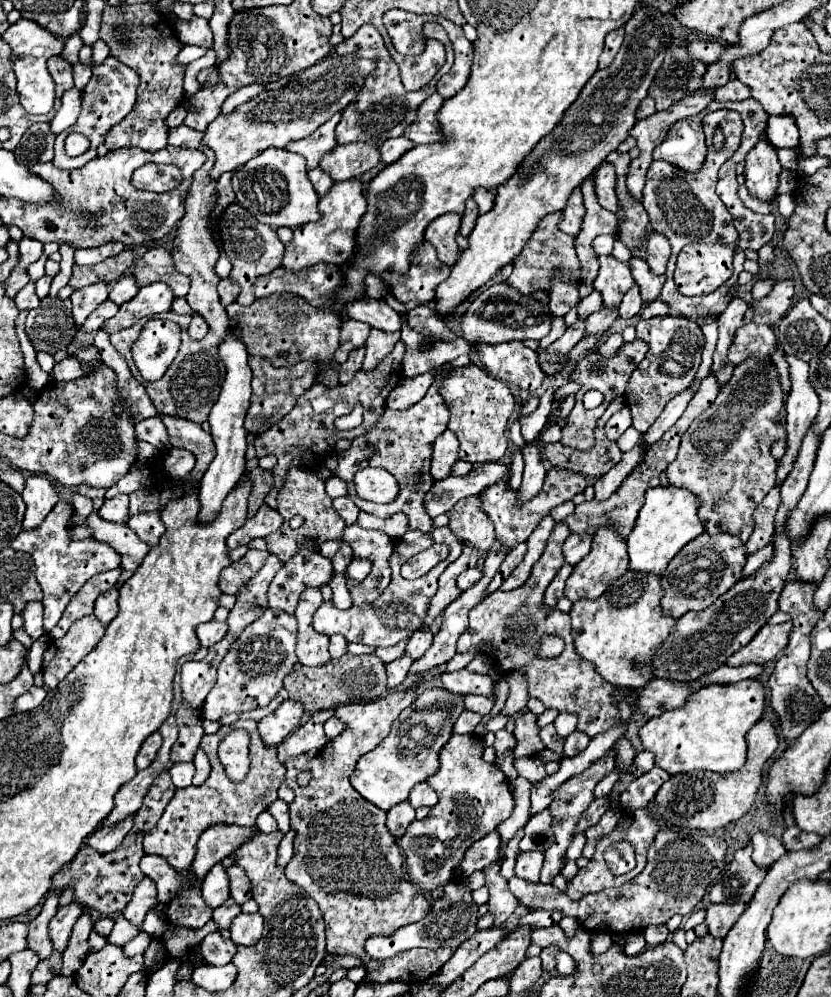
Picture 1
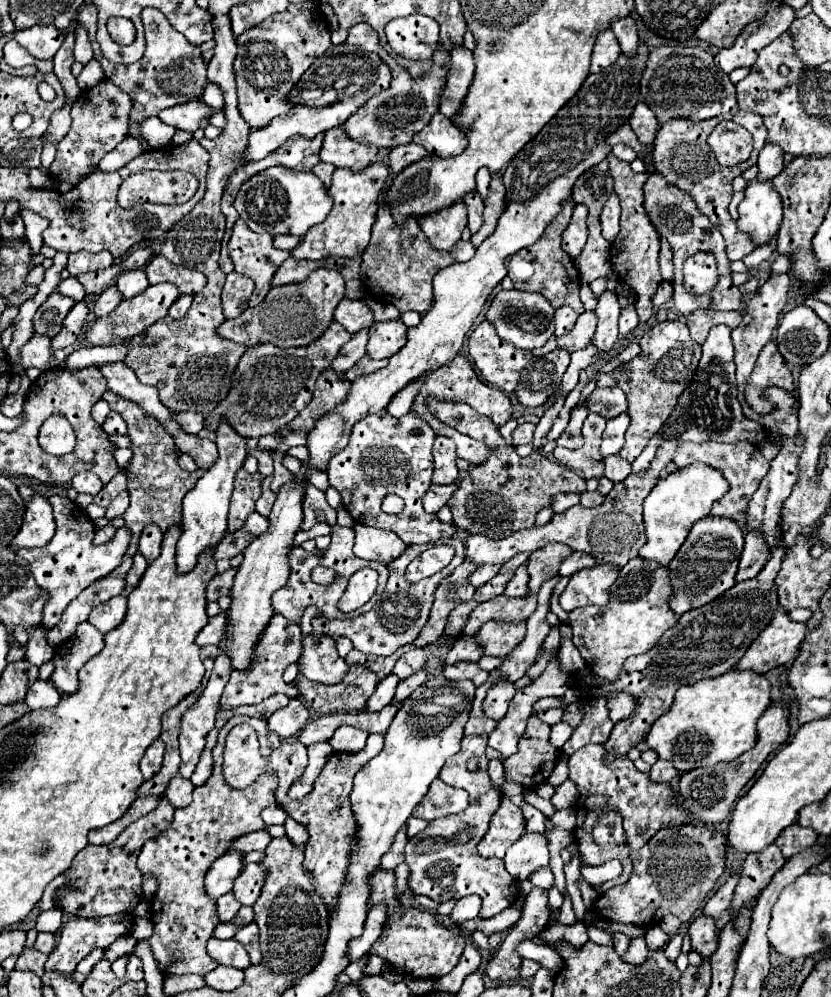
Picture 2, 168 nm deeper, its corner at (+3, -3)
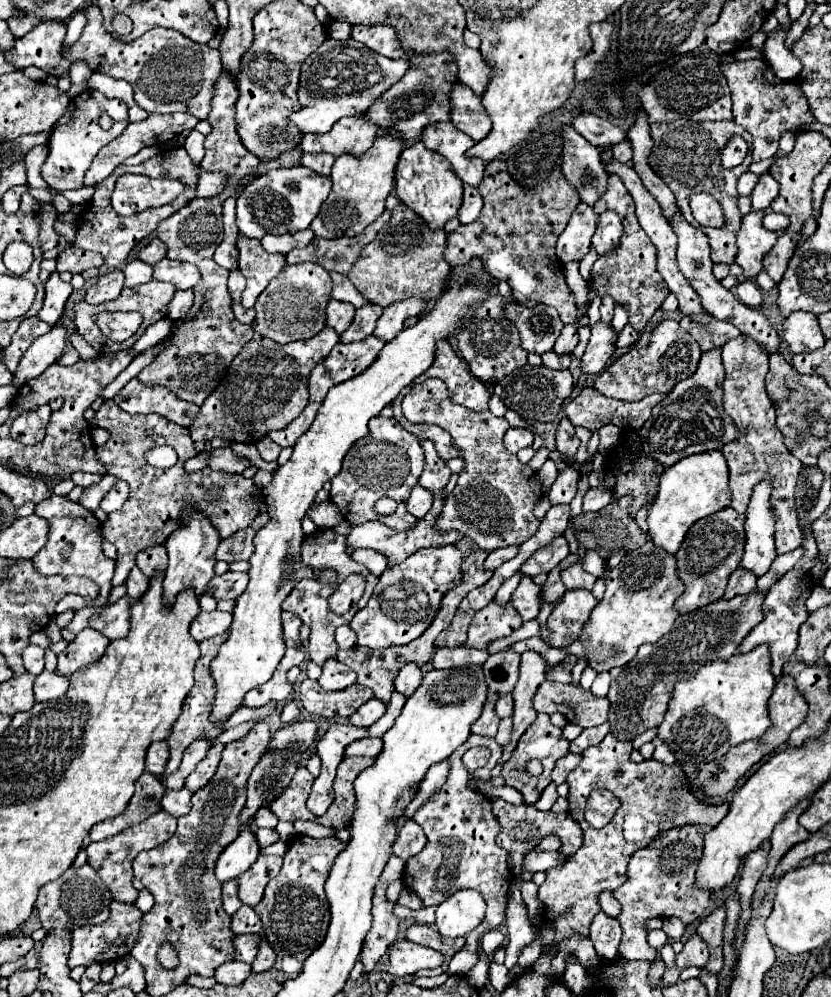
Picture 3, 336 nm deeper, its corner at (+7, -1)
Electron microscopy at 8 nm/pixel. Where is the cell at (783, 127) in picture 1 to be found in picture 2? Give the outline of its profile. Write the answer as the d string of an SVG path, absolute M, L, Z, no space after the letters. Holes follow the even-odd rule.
M766 143L758 155L758 177L760 179L774 179L776 173L784 169L784 151L778 143Z

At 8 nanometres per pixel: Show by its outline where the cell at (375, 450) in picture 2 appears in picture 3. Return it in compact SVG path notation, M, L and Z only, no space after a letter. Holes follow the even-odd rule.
M382 415L374 417L368 427L370 427L370 433L350 447L348 455L344 457L340 475L332 479L330 501L340 509L340 513L350 525L378 521L394 531L406 531L418 523L418 519L406 511L406 499L412 487L418 483L420 471L424 469L424 463L422 463L424 451L420 447L420 439L408 433L394 419L386 419ZM380 497L392 497L398 503L396 513L376 515L372 511L372 503L376 503L376 499Z

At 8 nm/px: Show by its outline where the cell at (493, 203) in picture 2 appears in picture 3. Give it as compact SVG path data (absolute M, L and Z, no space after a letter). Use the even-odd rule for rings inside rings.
M494 159L486 165L478 191L484 199L480 217L446 235L446 261L456 267L480 259L486 273L512 287L512 295L518 303L524 307L534 307L538 303L552 305L558 309L564 323L574 323L574 295L564 281L564 265L556 259L554 247L572 211L580 203L576 187L564 179L560 167L554 167L548 179L540 181L534 189L522 187L510 177L506 161Z

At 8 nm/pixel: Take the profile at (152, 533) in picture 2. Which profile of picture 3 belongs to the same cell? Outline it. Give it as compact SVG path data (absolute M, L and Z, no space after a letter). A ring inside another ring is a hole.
M150 547L148 551L136 557L136 565L148 579L152 579L154 573L164 573L166 571L166 547Z

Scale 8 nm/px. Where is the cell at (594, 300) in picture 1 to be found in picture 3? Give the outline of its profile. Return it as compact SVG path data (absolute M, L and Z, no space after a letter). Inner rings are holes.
M548 351L542 355L542 363L546 365L546 369L552 369L552 371L562 371L562 369L570 369L572 367L572 357L566 355L566 357L560 357L556 355L554 351Z

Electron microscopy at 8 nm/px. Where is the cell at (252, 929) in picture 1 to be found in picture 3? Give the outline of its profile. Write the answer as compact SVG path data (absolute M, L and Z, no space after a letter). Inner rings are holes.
M266 941L260 943L258 957L256 957L256 961L252 963L252 971L254 971L254 973L264 973L264 971L272 969L274 963L276 963L276 953L274 953L274 949L272 949Z

